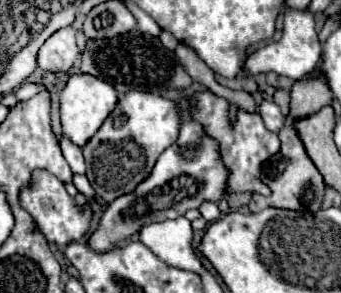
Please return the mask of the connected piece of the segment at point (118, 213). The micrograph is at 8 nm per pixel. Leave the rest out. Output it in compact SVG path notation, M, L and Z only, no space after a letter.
M183 123L177 143L159 155L151 175L143 179L133 193L117 197L103 209L99 225L85 245L97 253L113 251L123 241L139 235L143 225L177 219L185 215L187 209L197 209L201 201L219 201L225 195L225 179L227 171L223 171L223 163L219 163L219 147L215 139L205 137L199 123Z

